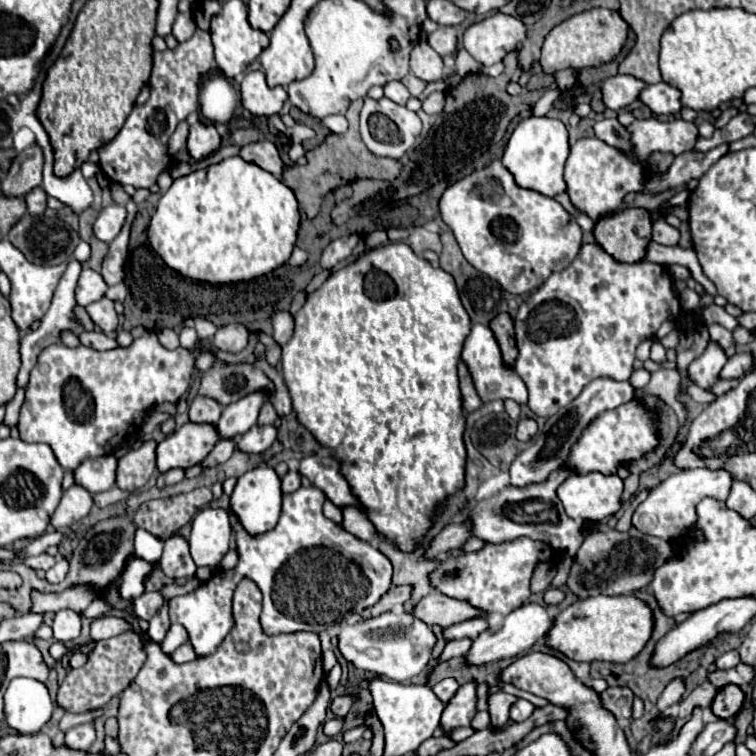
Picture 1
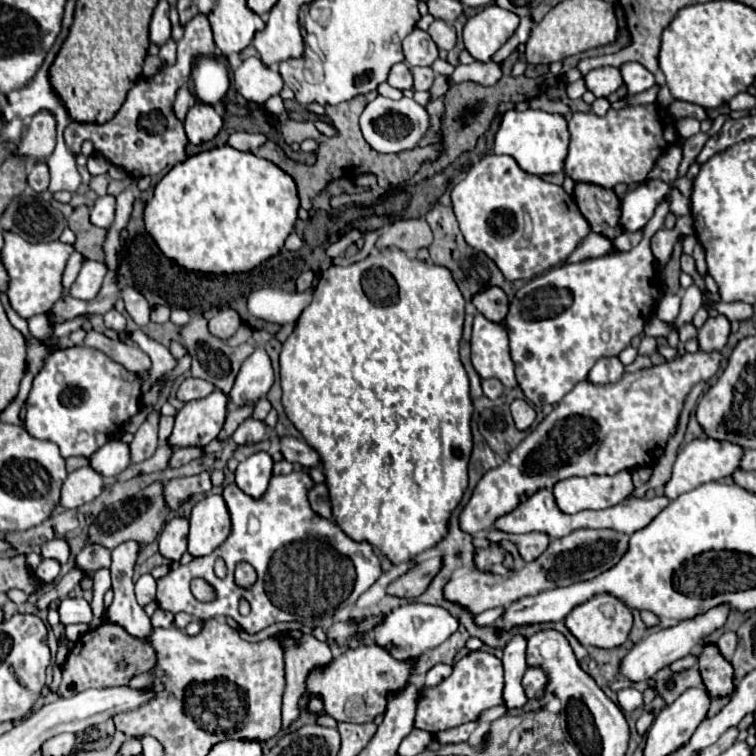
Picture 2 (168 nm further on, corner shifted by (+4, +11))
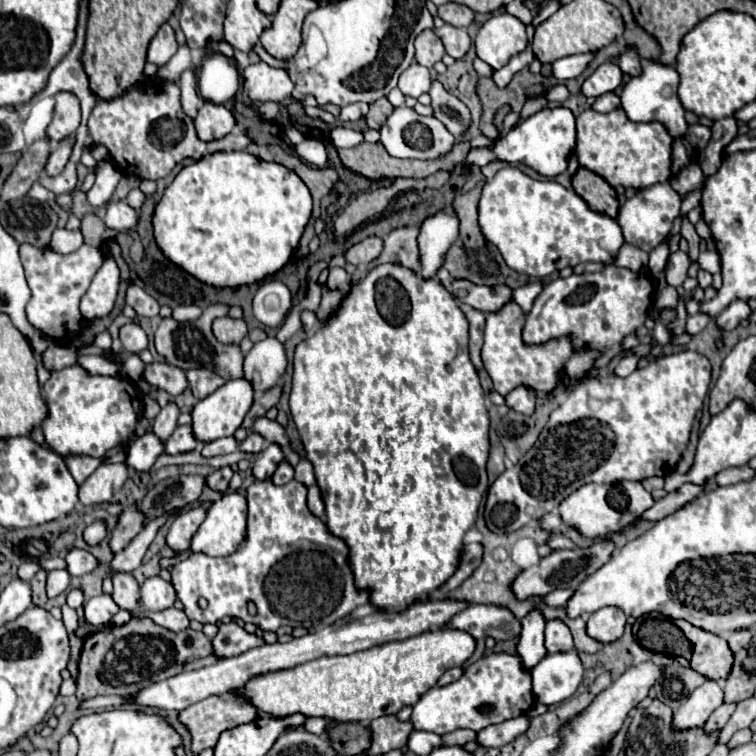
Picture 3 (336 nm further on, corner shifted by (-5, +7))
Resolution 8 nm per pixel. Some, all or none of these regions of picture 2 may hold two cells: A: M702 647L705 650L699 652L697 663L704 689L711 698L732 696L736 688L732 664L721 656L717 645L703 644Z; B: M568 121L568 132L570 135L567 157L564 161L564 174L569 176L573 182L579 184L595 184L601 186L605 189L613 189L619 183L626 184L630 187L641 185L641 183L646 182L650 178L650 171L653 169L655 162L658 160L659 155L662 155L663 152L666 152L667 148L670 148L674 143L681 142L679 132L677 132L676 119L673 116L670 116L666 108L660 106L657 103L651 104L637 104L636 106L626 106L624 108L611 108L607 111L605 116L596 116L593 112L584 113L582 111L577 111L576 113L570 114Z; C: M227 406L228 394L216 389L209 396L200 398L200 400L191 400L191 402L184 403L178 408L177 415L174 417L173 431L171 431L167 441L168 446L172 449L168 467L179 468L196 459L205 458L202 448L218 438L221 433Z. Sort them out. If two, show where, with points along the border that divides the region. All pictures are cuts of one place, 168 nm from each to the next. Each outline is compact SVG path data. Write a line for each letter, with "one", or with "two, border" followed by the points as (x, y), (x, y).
A: one
B: one
C: two, border (172, 449), (187, 446), (199, 447), (201, 449)

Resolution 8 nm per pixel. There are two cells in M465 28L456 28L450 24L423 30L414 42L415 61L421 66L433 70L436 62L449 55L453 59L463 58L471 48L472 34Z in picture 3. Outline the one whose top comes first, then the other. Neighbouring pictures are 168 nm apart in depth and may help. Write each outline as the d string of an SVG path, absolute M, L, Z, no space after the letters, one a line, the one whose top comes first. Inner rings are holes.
M444 24L442 27L434 27L434 34L442 40L445 49L445 55L453 59L463 58L469 48L471 48L472 34L465 28L456 28L450 24Z
M433 29L423 30L416 36L414 42L415 61L421 66L433 70L436 62L442 61L445 56L444 44Z

